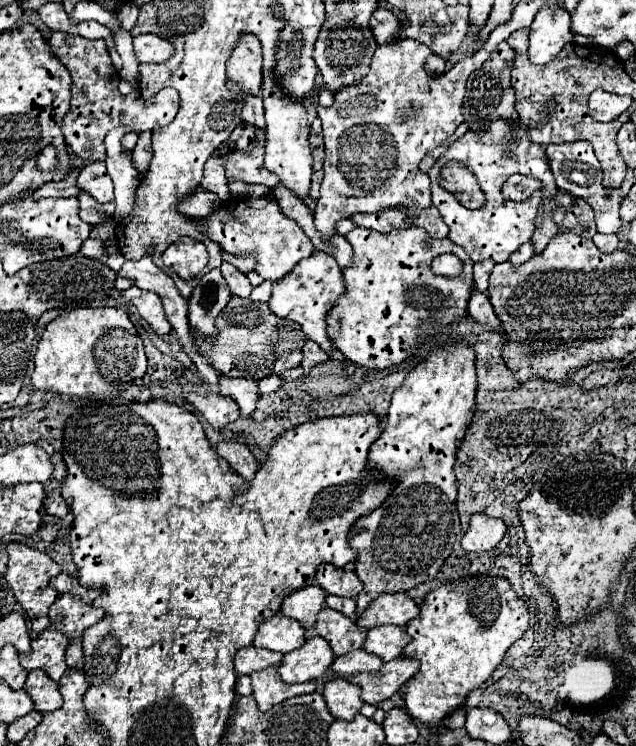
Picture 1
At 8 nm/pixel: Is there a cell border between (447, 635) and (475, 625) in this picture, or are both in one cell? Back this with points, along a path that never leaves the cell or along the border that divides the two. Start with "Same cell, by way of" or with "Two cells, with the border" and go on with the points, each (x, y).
Same cell, by way of (460, 635)

